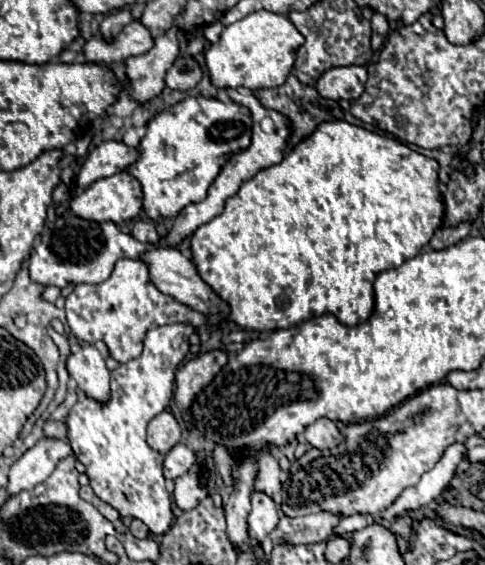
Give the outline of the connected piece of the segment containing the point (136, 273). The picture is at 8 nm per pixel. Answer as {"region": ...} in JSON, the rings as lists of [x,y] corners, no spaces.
{"region":[[[119,259],[111,277],[97,285],[75,285],[65,301],[67,325],[71,333],[85,341],[95,343],[103,339],[115,361],[127,363],[141,355],[143,337],[149,329],[169,323],[191,323],[193,327],[205,325],[205,317],[187,305],[163,295],[149,279],[149,267],[141,259]]]}

